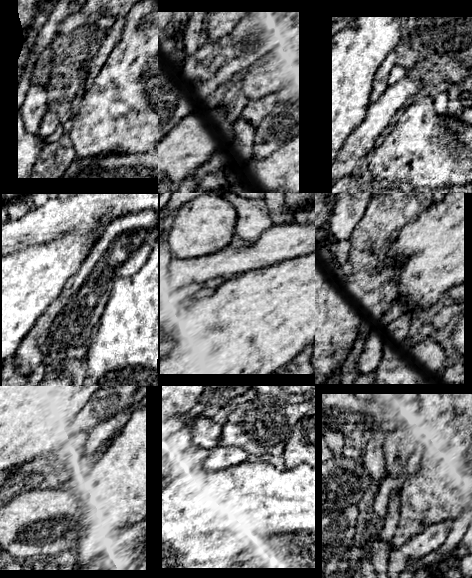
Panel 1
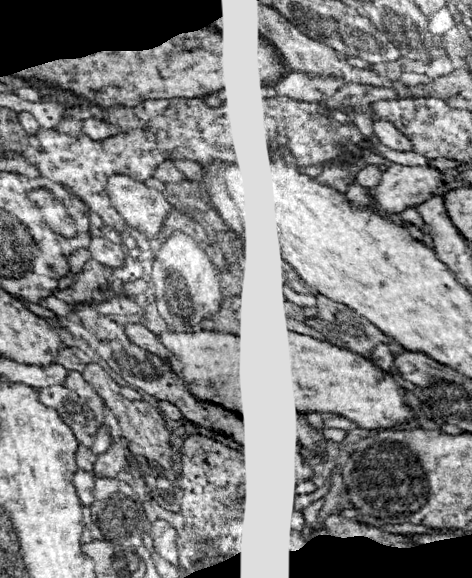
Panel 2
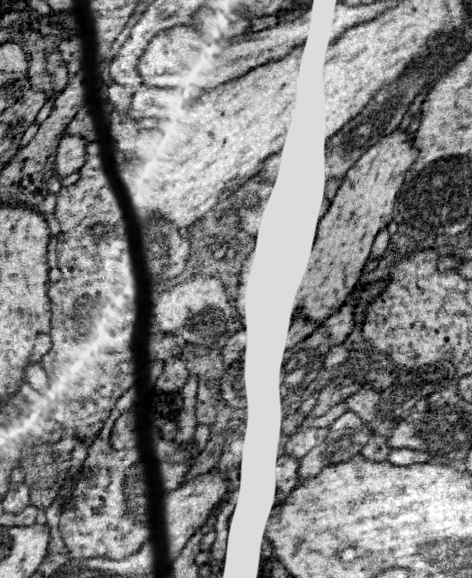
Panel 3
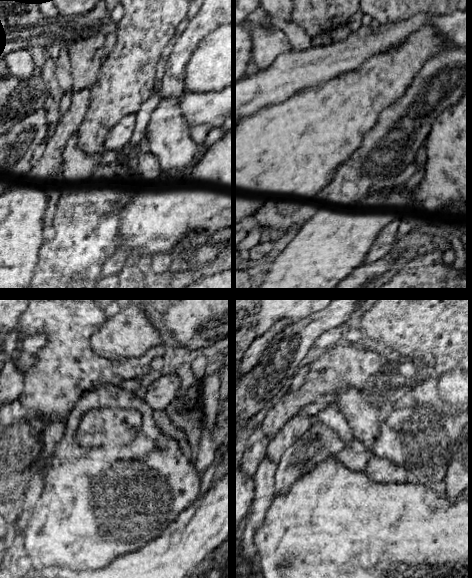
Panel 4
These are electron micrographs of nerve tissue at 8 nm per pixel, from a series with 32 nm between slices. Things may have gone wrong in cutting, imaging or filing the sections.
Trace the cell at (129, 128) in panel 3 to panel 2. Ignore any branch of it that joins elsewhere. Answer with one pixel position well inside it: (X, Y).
(403, 187)

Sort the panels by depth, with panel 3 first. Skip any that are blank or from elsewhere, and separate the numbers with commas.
3, 4, 2, 1

